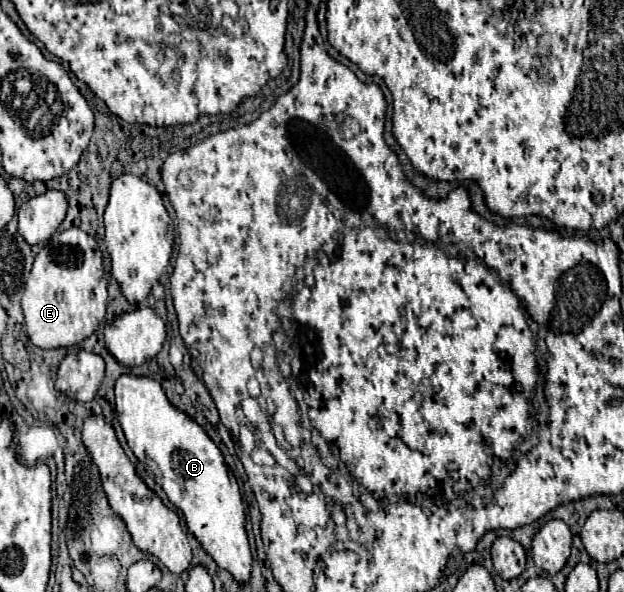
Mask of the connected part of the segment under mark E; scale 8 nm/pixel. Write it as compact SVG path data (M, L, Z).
M79 228L53 234L35 256L21 306L27 336L39 348L69 348L89 338L107 312L107 282L99 244Z

